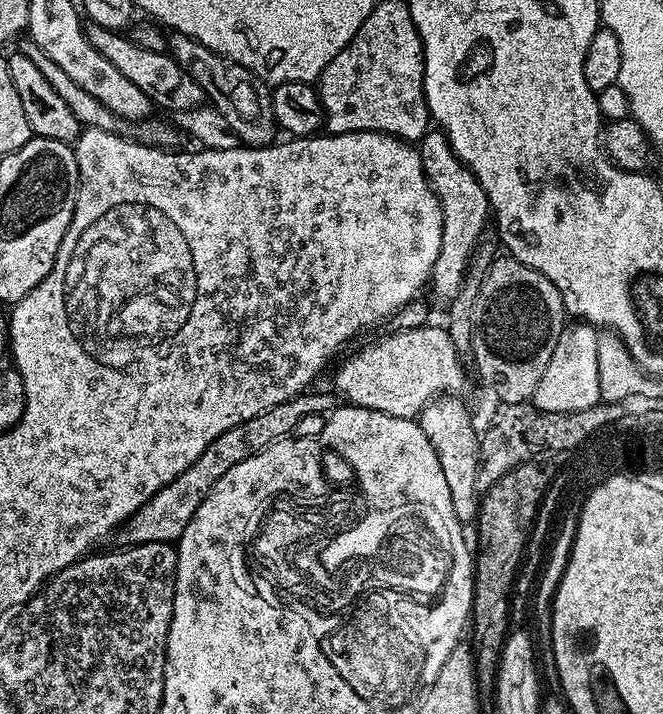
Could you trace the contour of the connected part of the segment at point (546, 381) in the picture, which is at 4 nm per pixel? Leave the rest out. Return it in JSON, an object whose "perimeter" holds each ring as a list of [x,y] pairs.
{"perimeter":[[[568,322],[560,329],[554,354],[550,354],[550,362],[546,362],[546,370],[542,370],[542,378],[538,378],[538,386],[532,395],[531,403],[538,410],[562,414],[590,410],[590,406],[601,403],[597,335],[593,325],[583,322]]]}

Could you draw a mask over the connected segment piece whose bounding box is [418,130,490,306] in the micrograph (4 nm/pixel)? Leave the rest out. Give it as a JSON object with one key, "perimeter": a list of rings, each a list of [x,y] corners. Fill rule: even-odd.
{"perimeter":[[[429,130],[418,141],[420,165],[428,184],[434,190],[438,202],[442,206],[442,244],[438,246],[438,260],[432,267],[430,292],[441,306],[452,303],[464,281],[464,273],[468,271],[468,263],[476,245],[485,235],[484,227],[490,224],[490,209],[486,192],[474,178],[474,174],[459,160],[450,146],[450,142],[439,130]]]}

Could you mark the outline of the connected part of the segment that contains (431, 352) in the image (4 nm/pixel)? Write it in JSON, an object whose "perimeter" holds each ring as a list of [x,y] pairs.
{"perimeter":[[[443,327],[406,329],[393,331],[393,336],[356,352],[336,372],[335,391],[341,397],[345,396],[349,405],[358,408],[378,410],[382,414],[390,414],[394,418],[406,418],[411,420],[419,417],[423,408],[432,400],[445,394],[460,394],[464,388],[464,364],[465,361],[456,353],[454,342],[448,336]]]}

